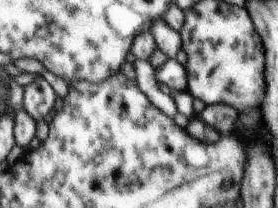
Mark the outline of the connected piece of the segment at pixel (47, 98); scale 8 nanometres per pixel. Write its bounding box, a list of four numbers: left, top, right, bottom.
[23,74,60,120]

